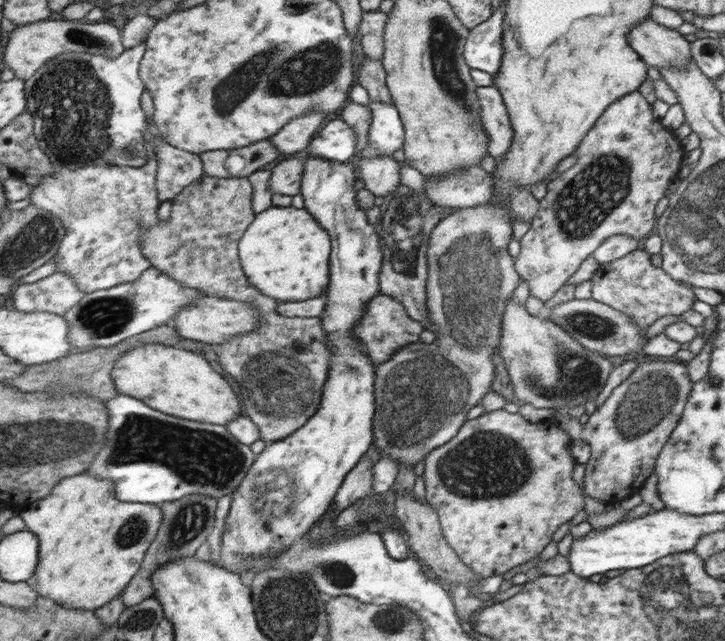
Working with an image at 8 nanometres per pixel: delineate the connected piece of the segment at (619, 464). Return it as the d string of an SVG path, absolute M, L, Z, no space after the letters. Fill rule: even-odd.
M641 357L637 361L636 368L616 388L611 390L607 400L601 404L589 416L585 424L579 424L579 420L568 417L566 411L561 411L553 417L565 432L569 432L569 438L579 439L590 446L590 458L585 462L585 474L583 474L583 488L585 494L601 502L619 502L635 494L643 484L643 480L656 470L657 456L661 447L672 435L673 428L679 423L679 414L683 410L683 404L688 402L687 394L691 390L691 381L687 376L687 370L677 362L647 362Z

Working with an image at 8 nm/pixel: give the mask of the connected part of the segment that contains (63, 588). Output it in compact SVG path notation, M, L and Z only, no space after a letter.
M81 473L61 479L61 482L56 484L54 491L49 496L36 501L28 508L22 509L21 517L26 522L28 531L35 533L40 540L40 564L35 574L38 581L38 594L49 597L52 601L56 601L68 609L87 609L92 611L96 611L98 608L110 603L116 596L119 596L127 588L127 584L132 582L135 575L141 572L142 564L147 556L147 550L149 550L149 546L153 544L153 540L159 535L161 526L164 523L164 514L161 507L159 508L155 504L126 503L117 496L116 484L112 480L102 479L91 473Z

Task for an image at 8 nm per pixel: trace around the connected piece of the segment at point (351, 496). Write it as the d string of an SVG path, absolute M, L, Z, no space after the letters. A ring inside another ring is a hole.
M365 456L351 472L344 476L340 491L337 493L337 508L352 506L357 499L363 498L371 490L373 472L371 471L371 460Z

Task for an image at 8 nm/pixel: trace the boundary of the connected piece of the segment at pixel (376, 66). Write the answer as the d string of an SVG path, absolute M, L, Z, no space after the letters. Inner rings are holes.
M365 57L362 66L359 66L357 82L359 86L365 88L368 100L372 102L384 102L392 104L391 93L388 91L387 78L381 61L371 61Z

